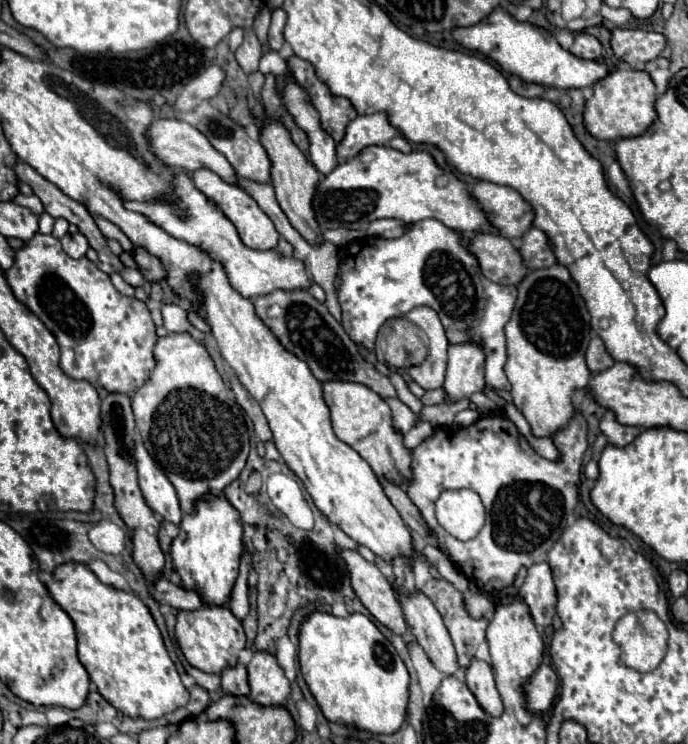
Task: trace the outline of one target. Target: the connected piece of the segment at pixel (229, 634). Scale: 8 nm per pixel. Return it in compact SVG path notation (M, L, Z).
M203 606L195 612L179 612L175 636L187 662L207 674L221 674L225 668L233 668L239 662L239 652L245 648L245 632L241 622L229 608L221 606Z

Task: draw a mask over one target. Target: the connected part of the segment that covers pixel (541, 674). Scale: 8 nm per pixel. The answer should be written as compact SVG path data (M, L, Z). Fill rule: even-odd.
M541 664L541 666L537 668L537 672L531 676L531 680L527 682L527 686L525 686L527 708L529 708L531 712L545 714L545 712L551 708L551 704L553 704L557 686L559 686L557 672L555 672L551 666Z

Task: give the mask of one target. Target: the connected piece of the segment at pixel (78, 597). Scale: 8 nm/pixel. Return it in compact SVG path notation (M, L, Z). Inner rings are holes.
M73 562L55 570L47 590L71 616L77 630L79 662L111 706L129 718L143 720L155 720L187 706L189 692L167 654L149 608L137 596L105 586L85 564Z

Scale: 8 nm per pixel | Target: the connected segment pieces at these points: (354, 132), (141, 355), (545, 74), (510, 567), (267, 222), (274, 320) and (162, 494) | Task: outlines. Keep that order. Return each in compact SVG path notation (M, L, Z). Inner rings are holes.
M375 112L369 116L357 116L345 132L345 138L337 144L339 158L347 160L357 156L367 146L383 146L395 138L399 130L389 122L387 112Z
M37 232L25 248L17 250L15 264L5 272L5 278L15 298L29 306L29 310L57 338L57 344L61 348L59 364L67 376L75 380L87 380L93 386L99 384L107 392L121 394L133 394L137 388L141 388L141 384L145 384L145 380L149 380L153 368L157 366L157 360L153 356L157 334L147 304L137 300L135 296L121 296L121 292L113 288L109 274L101 272L89 258L83 256L79 260L73 260L63 252L55 236L43 236Z
M479 22L475 26L467 28L455 28L453 36L459 44L463 44L469 50L483 52L491 60L495 60L503 70L517 74L525 82L535 82L543 86L555 86L555 88L585 88L603 76L607 76L607 66L597 60L581 60L573 56L571 52L563 50L555 36L539 26L533 26L529 22L513 22L513 28L503 28L505 22Z
M493 412L487 416L481 416L475 424L469 428L437 428L429 438L425 438L415 450L413 450L413 464L411 464L411 480L407 488L407 496L411 502L419 508L423 520L429 524L431 532L437 536L439 546L451 562L469 578L477 580L479 588L485 592L491 590L503 590L507 586L513 586L515 576L519 568L529 568L535 562L543 562L549 548L557 542L557 536L561 536L563 528L567 528L573 520L573 508L579 500L579 478L581 478L581 460L587 450L587 422L583 420L581 414L577 414L571 422L571 426L559 430L553 436L555 446L561 450L561 460L551 462L541 458L529 442L517 432L515 424L501 412ZM459 488L469 488L475 490L485 506L487 512L487 522L483 530L477 534L477 538L461 542L455 540L449 532L445 532L437 518L435 518L435 502L437 496L445 490L459 490Z
M197 170L193 174L193 184L195 184L195 188L199 192L209 196L209 200L213 200L213 204L217 204L217 208L221 208L221 212L225 212L225 216L233 222L233 226L239 232L239 238L243 240L243 244L247 248L253 248L253 250L271 250L271 248L277 246L279 234L277 234L271 218L257 206L257 202L245 190L241 190L237 186L231 186L231 184L225 184L211 170Z
M277 290L271 294L259 296L259 298L255 298L255 312L273 330L273 334L279 338L279 342L289 352L293 352L303 362L307 362L307 366L311 368L313 376L319 382L325 382L325 380L359 382L371 390L377 390L383 398L395 396L395 392L391 394L393 384L385 376L381 376L373 368L373 364L365 362L365 358L359 354L353 340L347 336L343 326L331 316L327 306L321 304L319 300L315 300L309 292Z
M137 444L135 448L135 460L137 460L137 472L139 472L139 486L145 496L147 506L161 514L163 520L179 526L183 514L179 508L177 492L169 478L155 466L149 452L143 448L143 444Z

